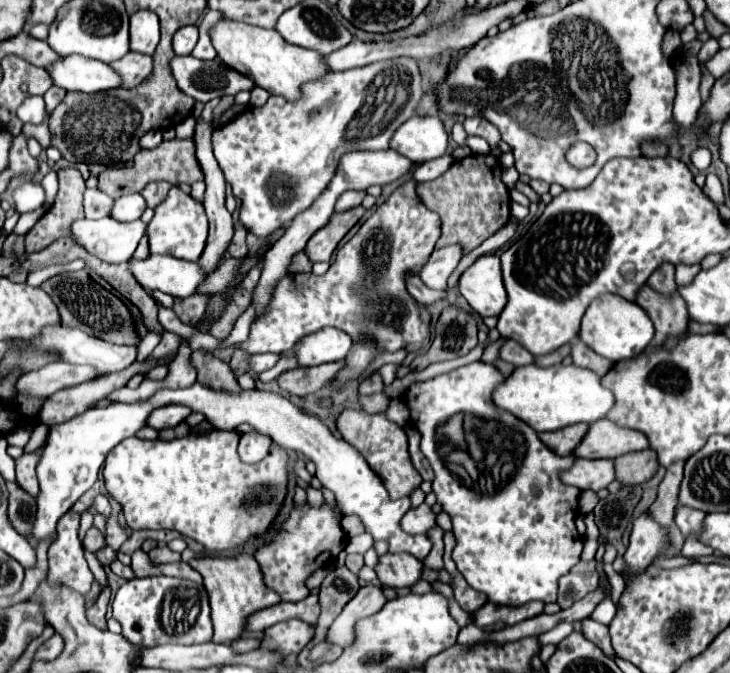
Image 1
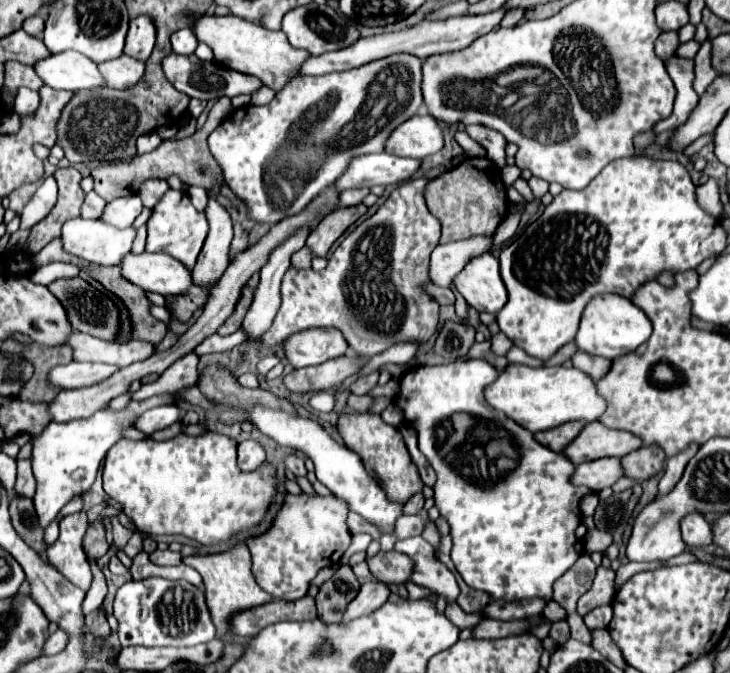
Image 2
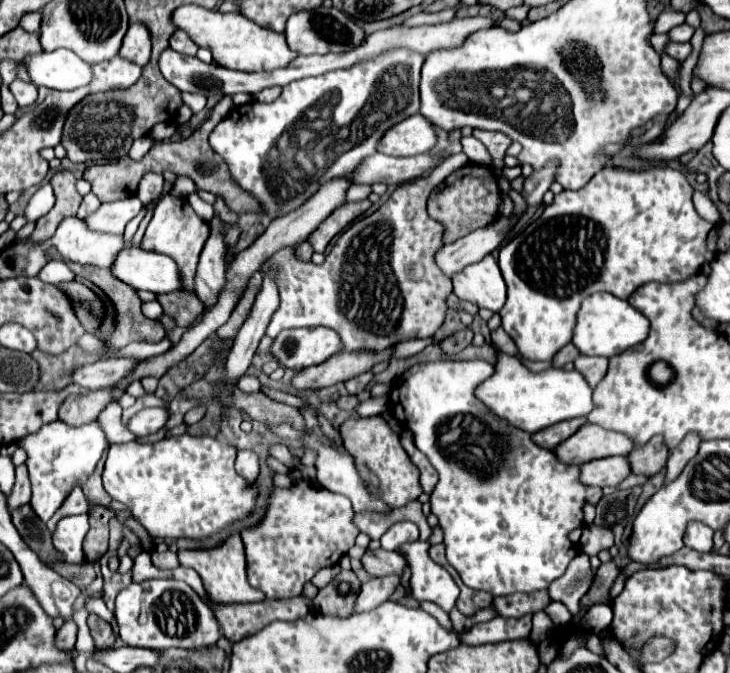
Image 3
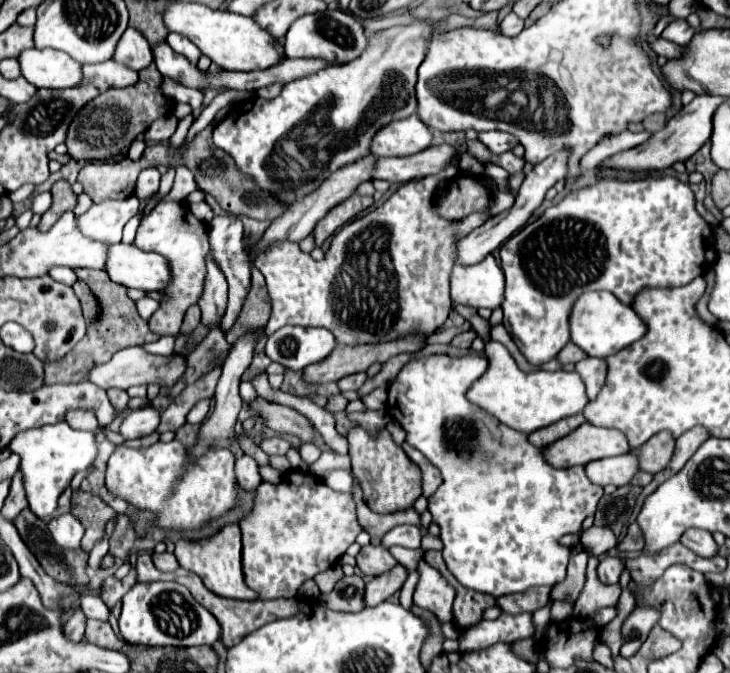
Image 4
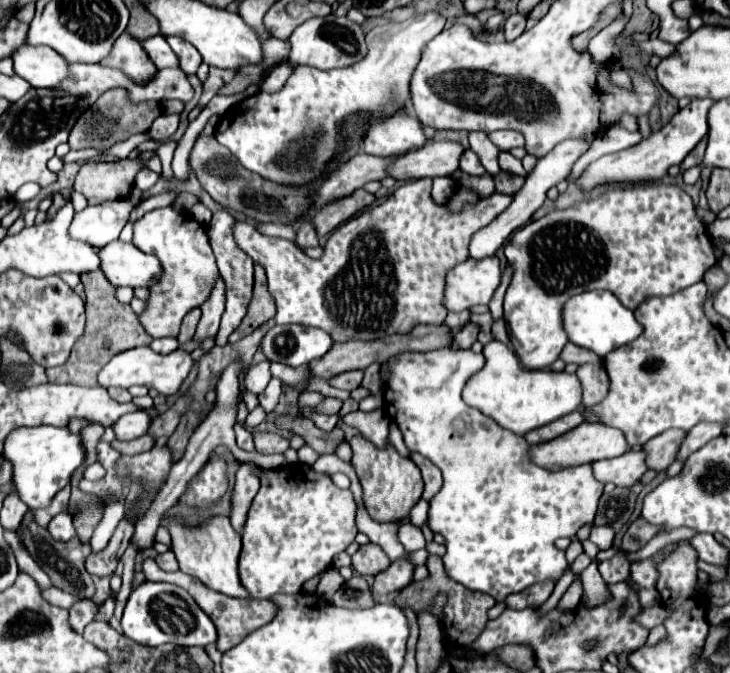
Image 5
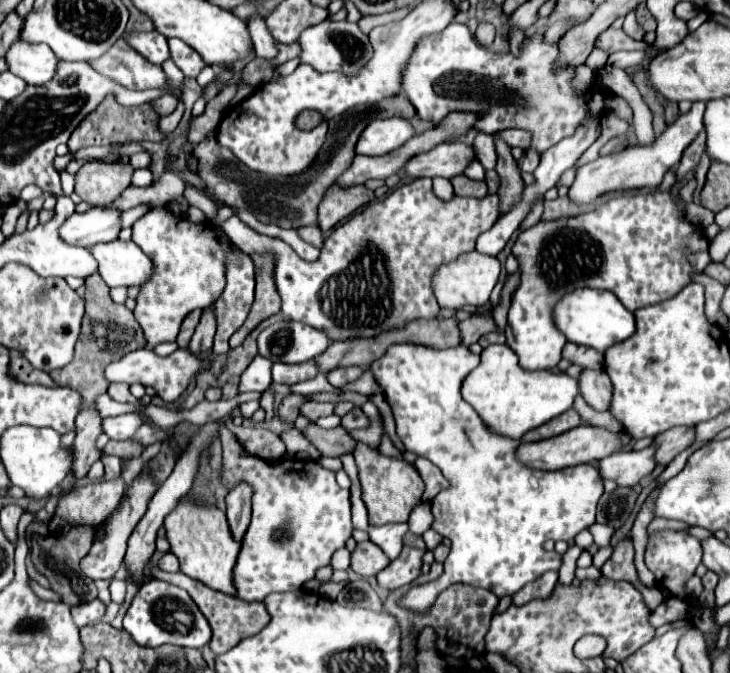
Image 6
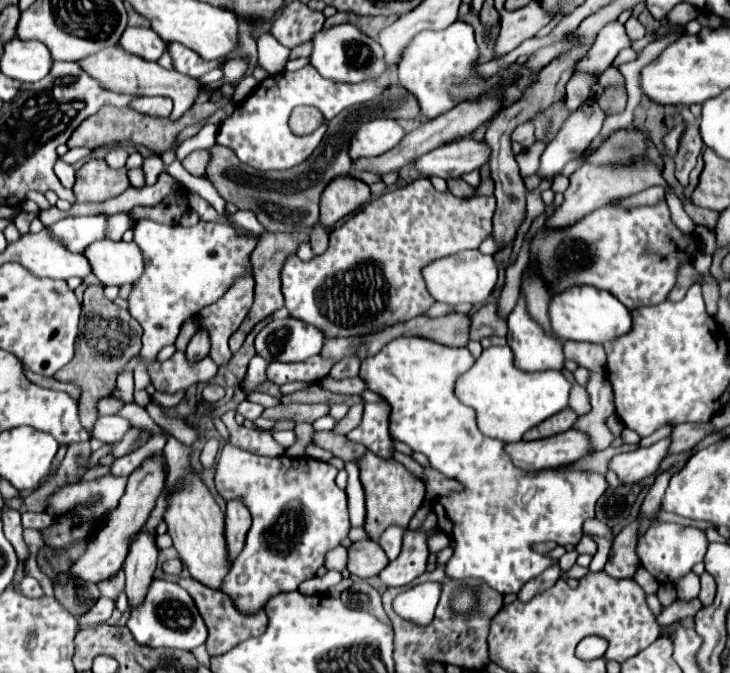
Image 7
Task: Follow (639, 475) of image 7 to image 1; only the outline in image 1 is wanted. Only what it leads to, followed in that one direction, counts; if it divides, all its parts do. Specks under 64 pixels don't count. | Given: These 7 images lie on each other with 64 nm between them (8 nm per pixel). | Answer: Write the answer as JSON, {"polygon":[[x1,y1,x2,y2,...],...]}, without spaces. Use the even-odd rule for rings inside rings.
{"polygon":[[574,460,572,470,564,472,560,478,564,484,580,490,598,492,616,480,614,460]]}

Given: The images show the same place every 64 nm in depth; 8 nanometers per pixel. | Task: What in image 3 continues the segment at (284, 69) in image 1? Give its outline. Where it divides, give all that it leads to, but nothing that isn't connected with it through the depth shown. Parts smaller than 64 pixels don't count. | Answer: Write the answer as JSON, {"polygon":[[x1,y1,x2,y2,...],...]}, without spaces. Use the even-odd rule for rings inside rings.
{"polygon":[[180,6,172,14,172,24,178,30,184,30,200,48,208,48,214,56,214,62,230,68,230,70,242,70,242,72,268,72,274,68,288,66,296,52,292,52,286,44,284,34,272,32,268,28,262,28,248,20,240,12,220,12,220,10,208,10,202,6]]}

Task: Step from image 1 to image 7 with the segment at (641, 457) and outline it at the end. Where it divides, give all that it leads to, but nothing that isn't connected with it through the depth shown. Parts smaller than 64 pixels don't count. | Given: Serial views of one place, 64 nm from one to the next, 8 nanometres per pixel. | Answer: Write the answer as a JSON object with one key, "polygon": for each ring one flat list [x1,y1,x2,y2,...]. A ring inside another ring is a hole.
{"polygon":[[704,422,704,424,676,424,674,430,672,430,670,454,680,454,684,450,694,448,708,434,710,434,708,422]]}

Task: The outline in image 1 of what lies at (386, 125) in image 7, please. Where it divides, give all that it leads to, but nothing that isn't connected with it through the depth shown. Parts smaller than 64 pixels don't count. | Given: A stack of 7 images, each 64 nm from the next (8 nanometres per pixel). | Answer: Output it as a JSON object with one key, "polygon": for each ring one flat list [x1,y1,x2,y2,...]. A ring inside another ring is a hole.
{"polygon":[[428,114,422,118,412,116,398,128,396,136,392,136,390,148,410,158,414,164,420,164,446,154,448,134,438,114]]}

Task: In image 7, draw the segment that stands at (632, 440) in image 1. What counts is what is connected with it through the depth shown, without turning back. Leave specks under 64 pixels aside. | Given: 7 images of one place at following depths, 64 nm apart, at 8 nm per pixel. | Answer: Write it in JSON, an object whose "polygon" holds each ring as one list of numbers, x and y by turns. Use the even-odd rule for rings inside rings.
{"polygon":[[578,430,560,432,556,436,532,442,510,442,506,444,506,448,508,456,512,456,512,462,518,468,524,468,526,472,572,464,582,456,594,452,588,442,588,436]]}

